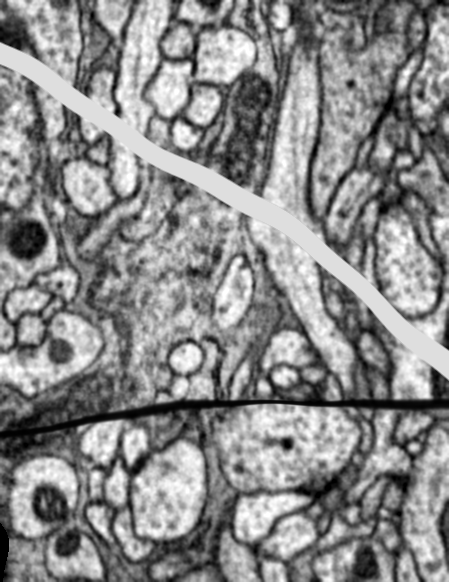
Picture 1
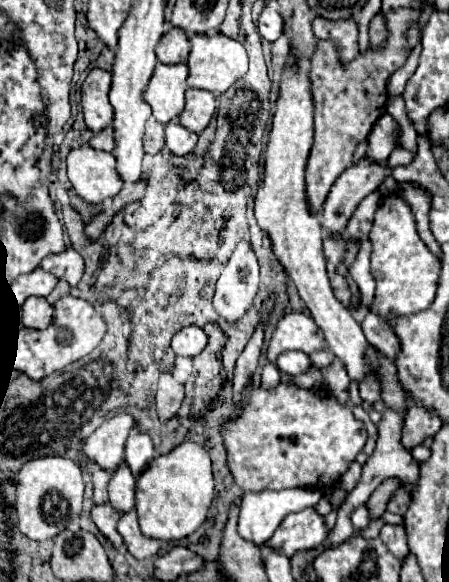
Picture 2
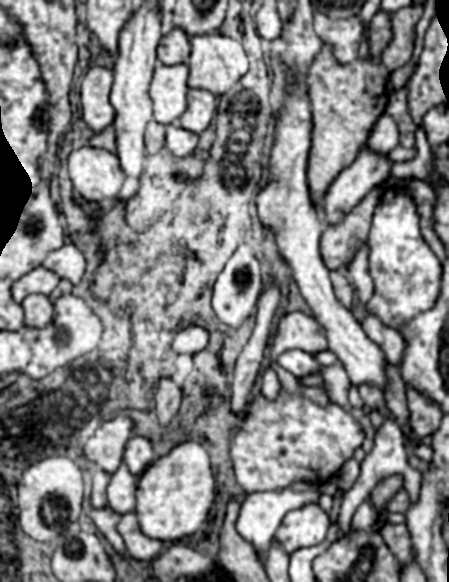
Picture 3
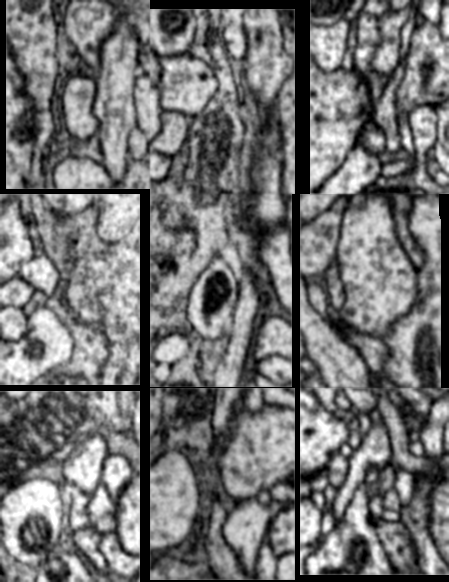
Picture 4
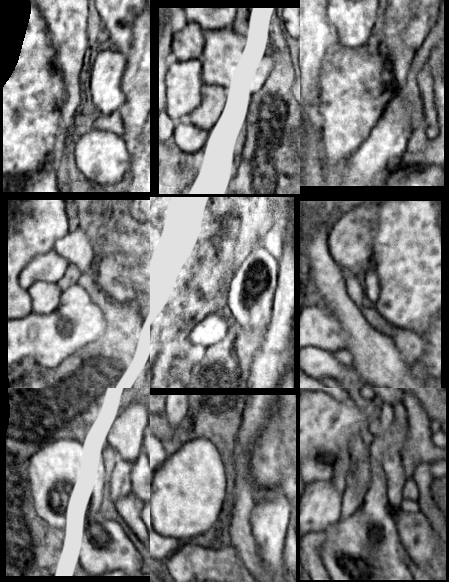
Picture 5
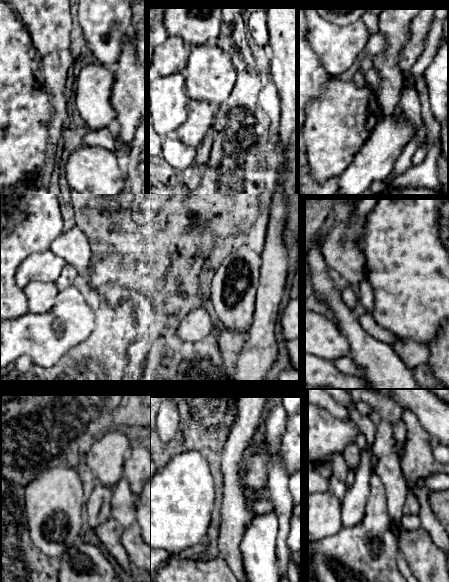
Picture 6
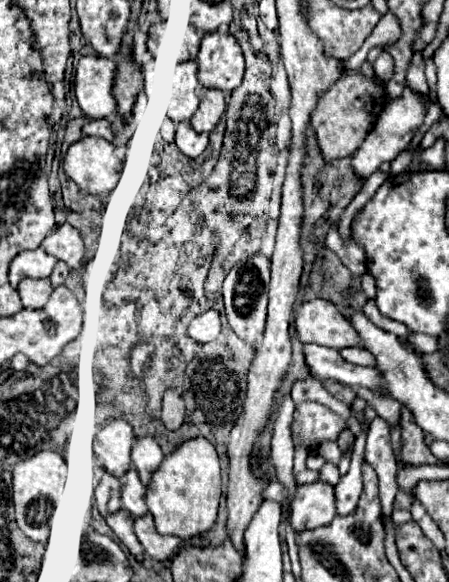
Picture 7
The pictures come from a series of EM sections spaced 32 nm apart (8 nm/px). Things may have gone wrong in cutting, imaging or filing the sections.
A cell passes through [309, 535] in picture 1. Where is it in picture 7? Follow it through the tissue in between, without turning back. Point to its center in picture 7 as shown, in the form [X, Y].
[313, 504]

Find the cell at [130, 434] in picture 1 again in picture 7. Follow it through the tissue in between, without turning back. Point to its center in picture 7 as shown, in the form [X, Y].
[148, 455]

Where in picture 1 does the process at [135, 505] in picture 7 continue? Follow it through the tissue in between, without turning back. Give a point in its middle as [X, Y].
[117, 486]

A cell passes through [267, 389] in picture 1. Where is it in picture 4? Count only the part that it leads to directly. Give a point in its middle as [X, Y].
[253, 400]

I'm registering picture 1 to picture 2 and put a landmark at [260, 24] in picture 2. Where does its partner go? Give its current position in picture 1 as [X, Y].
[268, 14]

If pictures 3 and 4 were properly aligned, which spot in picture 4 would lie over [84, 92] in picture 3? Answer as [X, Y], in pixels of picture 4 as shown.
[66, 103]

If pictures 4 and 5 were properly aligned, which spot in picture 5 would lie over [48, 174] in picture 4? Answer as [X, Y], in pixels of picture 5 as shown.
[69, 147]

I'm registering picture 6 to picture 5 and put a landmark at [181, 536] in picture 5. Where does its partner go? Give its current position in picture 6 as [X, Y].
[169, 548]

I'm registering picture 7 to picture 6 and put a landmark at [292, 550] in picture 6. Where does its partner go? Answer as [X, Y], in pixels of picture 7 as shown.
[293, 534]

